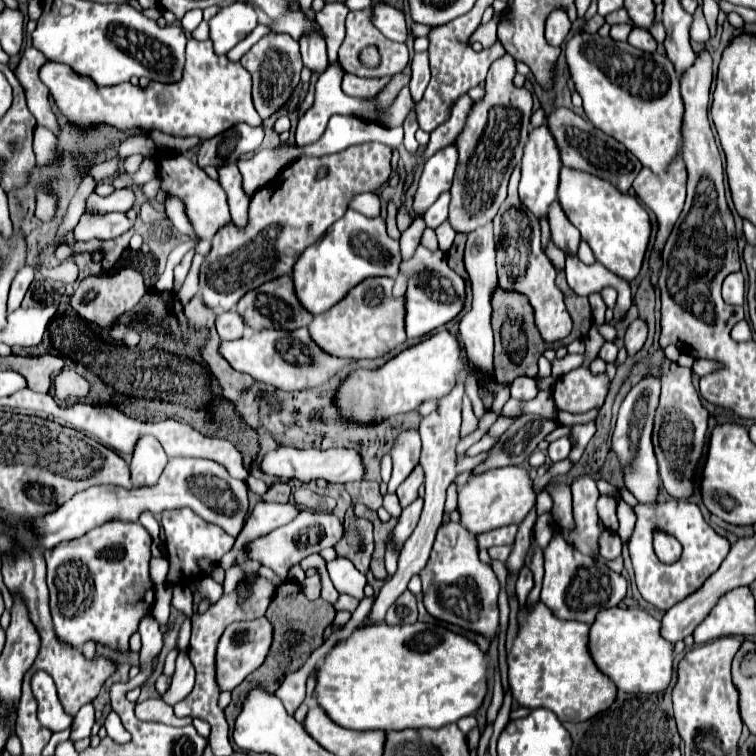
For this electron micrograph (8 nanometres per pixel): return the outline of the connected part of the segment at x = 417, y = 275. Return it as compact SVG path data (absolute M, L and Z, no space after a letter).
M417 246L415 254L409 260L403 260L399 266L399 274L407 276L407 294L405 294L405 332L407 338L421 338L431 330L447 324L455 318L465 302L465 282L459 274L455 274L445 260L441 250L427 250Z

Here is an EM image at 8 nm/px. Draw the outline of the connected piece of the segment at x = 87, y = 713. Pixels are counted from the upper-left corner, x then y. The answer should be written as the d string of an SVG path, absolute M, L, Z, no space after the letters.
M93 704L81 706L77 716L73 718L73 732L71 732L71 742L87 738L91 734L91 726L95 724L95 708Z

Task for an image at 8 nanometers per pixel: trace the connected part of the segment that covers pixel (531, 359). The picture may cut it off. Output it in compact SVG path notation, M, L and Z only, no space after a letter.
M501 292L493 296L493 332L495 332L495 378L499 382L511 382L519 376L537 376L537 360L545 350L554 344L547 344L537 336L537 328L533 324L531 308L525 296L517 296L517 292Z

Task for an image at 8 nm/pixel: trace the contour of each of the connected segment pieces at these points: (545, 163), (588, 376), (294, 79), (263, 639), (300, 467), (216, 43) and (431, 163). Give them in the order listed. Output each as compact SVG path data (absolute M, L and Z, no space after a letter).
M545 124L535 128L529 136L529 142L523 152L523 162L521 162L521 182L519 182L519 198L521 204L525 204L537 218L547 216L549 206L557 200L557 180L559 180L559 170L561 170L561 160L557 154L557 146L553 136L547 132Z
M577 368L563 374L553 390L557 410L567 410L571 414L589 412L601 408L609 392L609 380L605 374L593 376L589 368Z
M267 34L263 36L243 58L241 64L245 70L249 70L253 78L253 102L261 118L273 116L281 106L287 104L291 98L295 86L299 84L299 72L303 68L301 64L301 54L299 54L299 44L293 42L291 36L287 34Z
M257 618L257 620L249 620L249 622L233 622L225 628L219 644L217 644L217 652L215 652L215 678L219 684L219 690L233 690L237 684L241 684L251 672L255 672L255 668L259 668L269 652L269 644L271 644L271 624L265 618Z
M277 448L271 450L263 456L263 460L259 462L259 468L275 478L281 480L299 480L301 484L309 484L315 480L327 480L331 484L345 484L345 482L353 482L353 480L361 480L363 478L363 464L361 464L361 456L355 450L299 450L299 448Z
M233 4L221 8L207 24L213 50L217 54L227 54L257 26L257 14L247 4Z
M453 144L439 150L433 158L425 162L417 184L417 192L413 196L415 218L421 218L429 210L429 206L433 206L435 200L451 188L455 166L457 166L457 152Z

